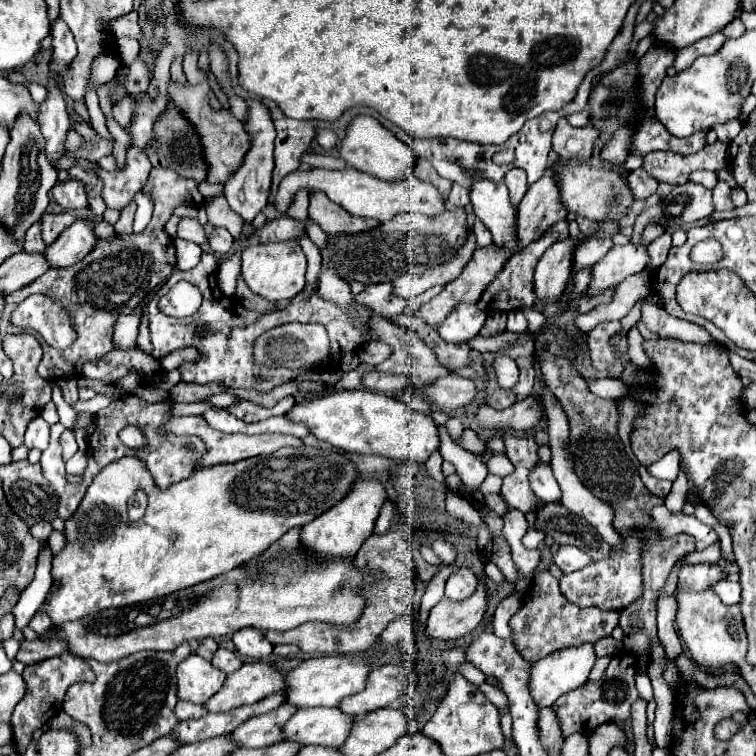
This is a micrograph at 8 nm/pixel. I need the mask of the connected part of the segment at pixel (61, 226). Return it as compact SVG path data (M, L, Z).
M66 212L66 214L44 214L42 216L42 240L44 240L44 244L46 246L52 244L72 222L76 222L76 216L72 216L70 212Z

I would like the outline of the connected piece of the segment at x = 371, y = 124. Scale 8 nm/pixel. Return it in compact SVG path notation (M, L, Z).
M370 116L354 118L354 122L348 126L346 138L342 140L340 156L354 168L358 168L366 174L372 174L380 180L390 180L390 182L406 178L408 170L412 170L418 160L414 150L410 150L404 142L400 142L392 132L388 132L384 126L380 126L378 120L374 120Z

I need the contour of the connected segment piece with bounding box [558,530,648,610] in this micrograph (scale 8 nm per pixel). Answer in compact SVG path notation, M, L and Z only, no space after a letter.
M630 530L624 536L624 546L620 550L612 550L608 558L592 562L590 566L584 566L582 570L576 570L572 574L564 574L558 580L560 592L576 606L596 606L602 610L624 610L632 602L636 602L642 596L642 550L646 546L648 534L644 530Z

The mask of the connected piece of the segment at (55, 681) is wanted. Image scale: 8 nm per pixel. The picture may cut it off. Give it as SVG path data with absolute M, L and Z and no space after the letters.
M66 652L62 656L48 658L44 662L26 666L24 672L22 672L22 678L28 684L28 692L22 698L22 702L14 708L12 722L10 722L12 724L12 732L14 732L14 742L16 742L18 754L22 754L28 748L28 744L32 742L34 730L40 728L40 726L44 726L54 716L56 710L62 710L62 702L64 702L66 690L72 684L76 684L76 682L94 682L94 674L92 674L92 668L84 662L84 658Z

